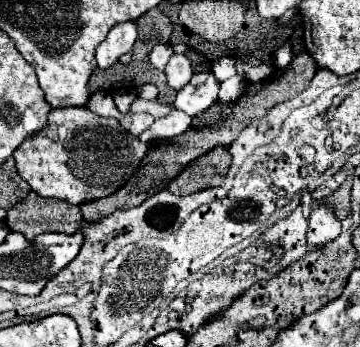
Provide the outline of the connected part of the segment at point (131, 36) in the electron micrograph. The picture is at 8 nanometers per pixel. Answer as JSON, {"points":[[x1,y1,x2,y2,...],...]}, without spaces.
{"points":[[133,22,117,24,107,34,107,40,103,40,101,46,97,46,97,66,111,68,119,60,119,56,131,52,135,40,137,40,137,28]]}

